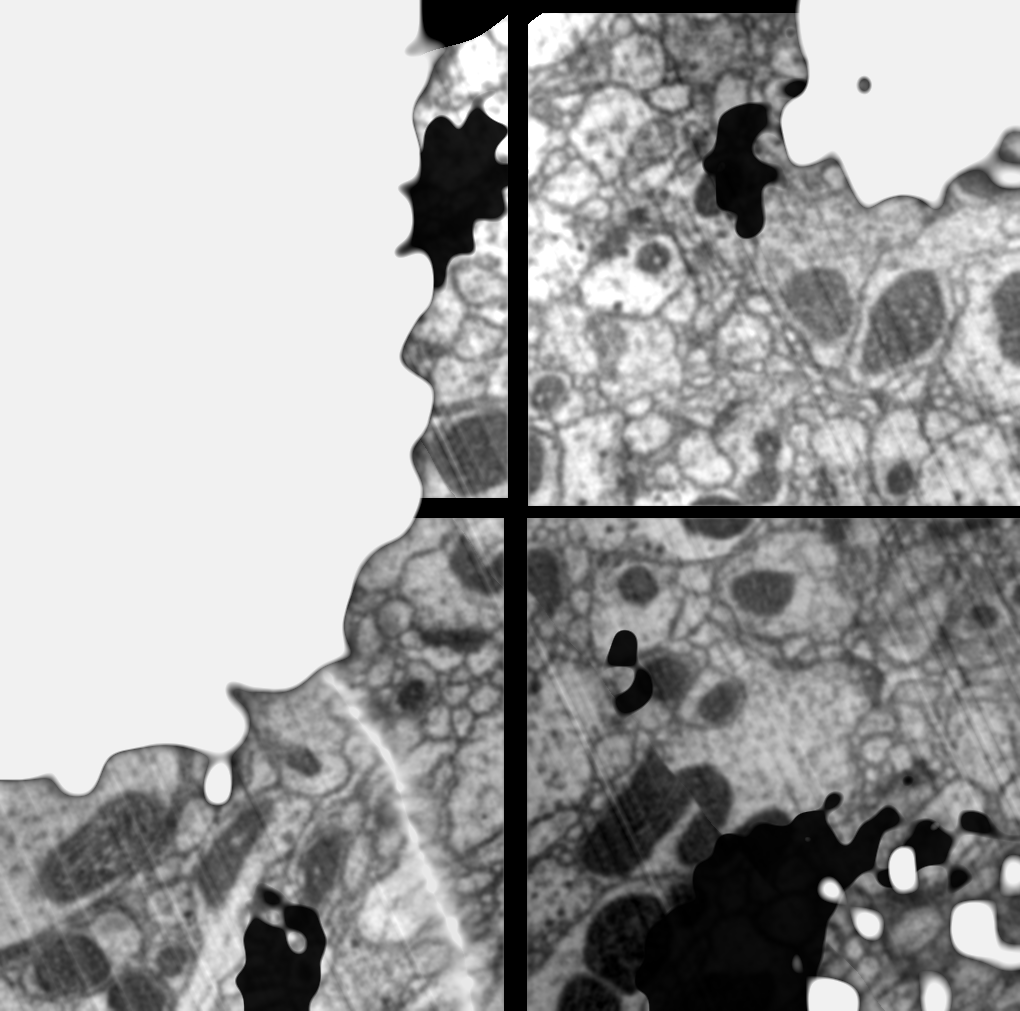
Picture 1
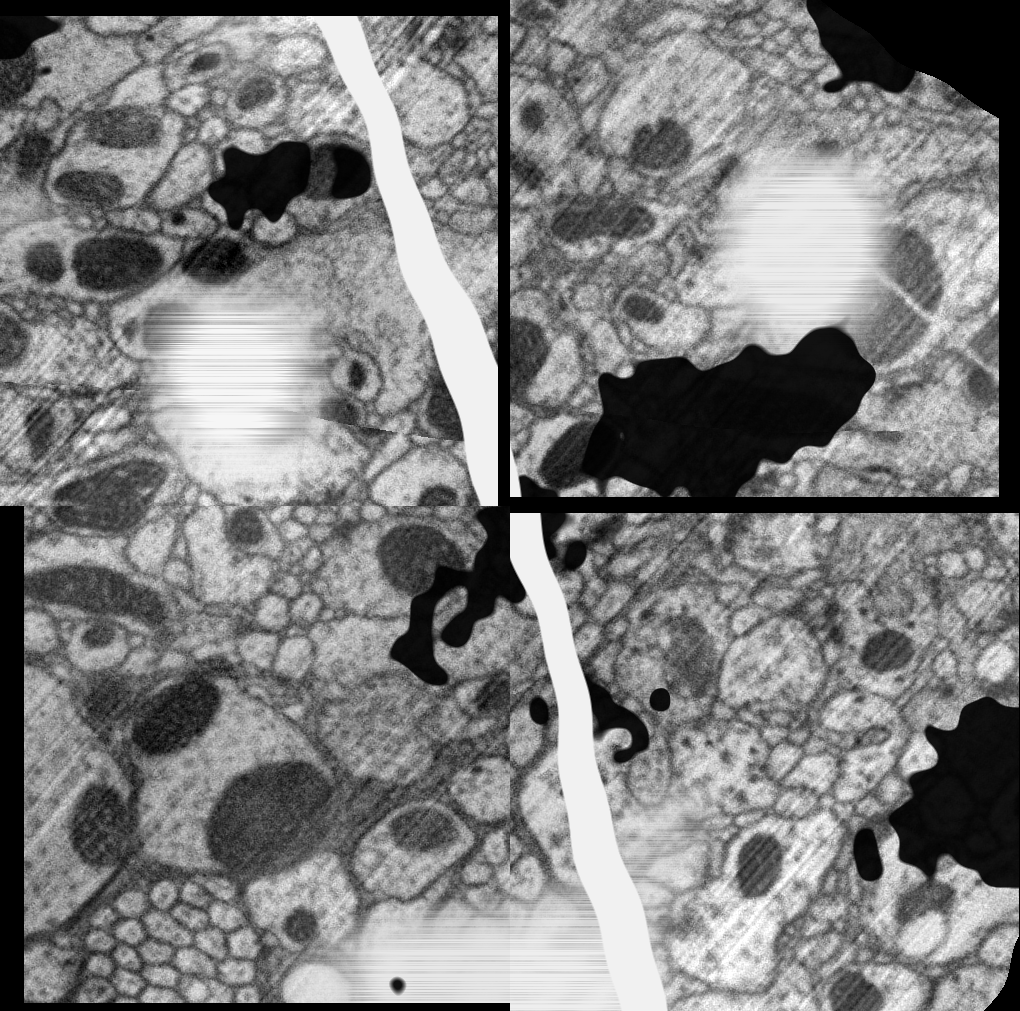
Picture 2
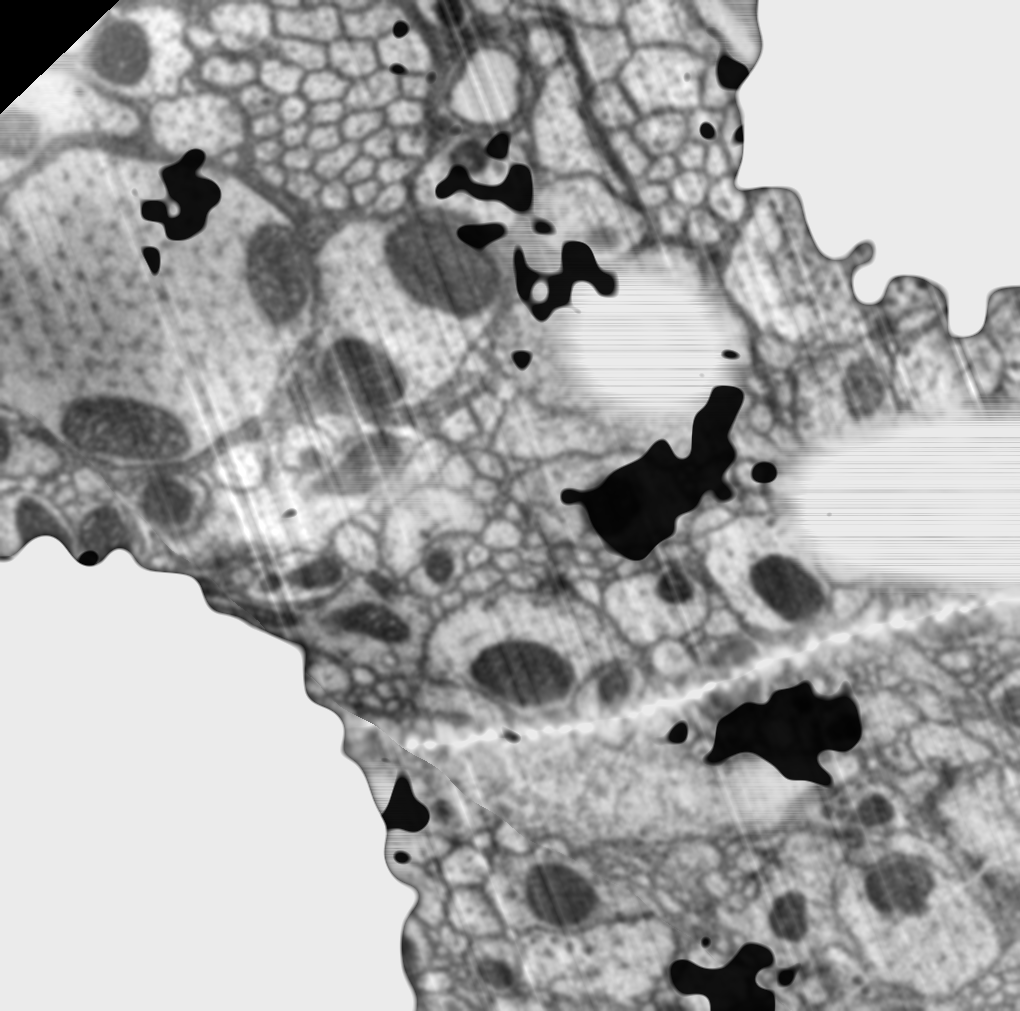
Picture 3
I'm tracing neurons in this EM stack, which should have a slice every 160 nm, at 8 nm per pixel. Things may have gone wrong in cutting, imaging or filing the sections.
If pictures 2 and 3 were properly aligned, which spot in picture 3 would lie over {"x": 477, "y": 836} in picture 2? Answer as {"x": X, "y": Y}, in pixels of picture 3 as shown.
{"x": 655, "y": 224}

